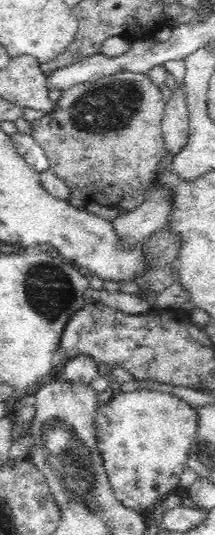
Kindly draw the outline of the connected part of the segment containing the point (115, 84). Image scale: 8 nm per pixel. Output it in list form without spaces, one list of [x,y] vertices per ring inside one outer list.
[[[120,70],[96,82],[77,84],[63,92],[48,114],[32,122],[31,136],[46,151],[50,161],[49,170],[66,181],[72,196],[87,204],[118,204],[125,212],[133,211],[142,204],[147,188],[160,172],[162,158],[167,156],[161,129],[165,105],[160,88],[153,84],[148,74]]]

